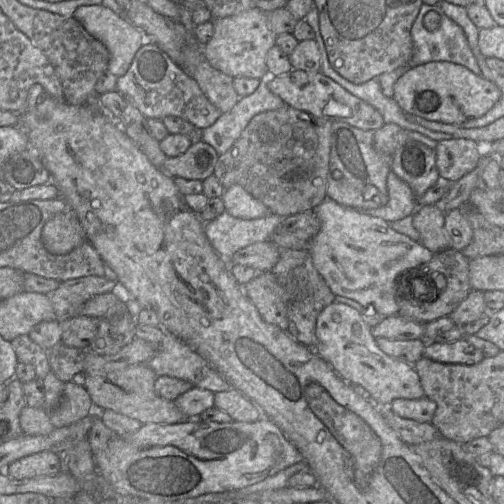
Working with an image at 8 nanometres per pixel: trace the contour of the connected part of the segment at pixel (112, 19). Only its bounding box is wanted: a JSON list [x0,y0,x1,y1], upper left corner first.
[73,4,147,77]

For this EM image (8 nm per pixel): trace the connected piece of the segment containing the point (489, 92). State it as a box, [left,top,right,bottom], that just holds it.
[393,61,501,124]

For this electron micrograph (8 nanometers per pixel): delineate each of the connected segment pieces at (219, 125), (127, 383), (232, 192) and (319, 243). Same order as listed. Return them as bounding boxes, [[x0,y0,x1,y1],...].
[[201,75,290,156],[84,363,188,424],[221,185,273,219],[310,197,434,317]]

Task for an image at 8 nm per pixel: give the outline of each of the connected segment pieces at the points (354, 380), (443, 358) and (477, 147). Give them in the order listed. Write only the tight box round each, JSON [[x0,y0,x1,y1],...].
[[315,302,425,406],[424,339,484,365],[435,140,483,183]]

